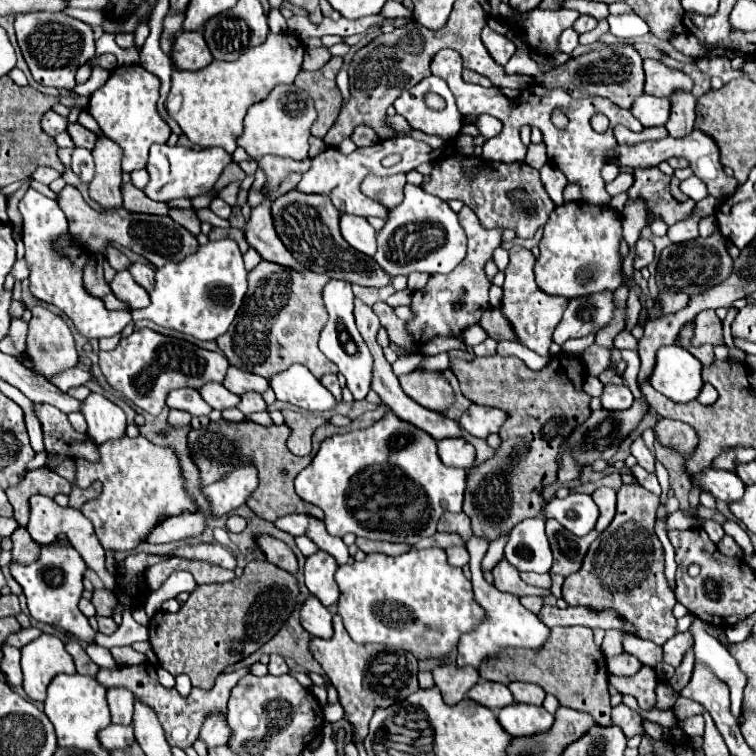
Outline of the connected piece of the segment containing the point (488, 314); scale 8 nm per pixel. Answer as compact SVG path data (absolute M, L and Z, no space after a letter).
M487 309L479 321L479 325L487 331L489 337L493 337L495 341L515 341L515 333L511 329L511 325L505 321L505 317L501 315L501 309Z

